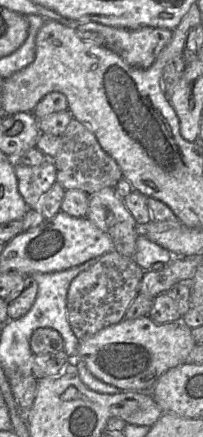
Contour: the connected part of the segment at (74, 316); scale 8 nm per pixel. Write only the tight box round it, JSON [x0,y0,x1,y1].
[67,250,144,341]

